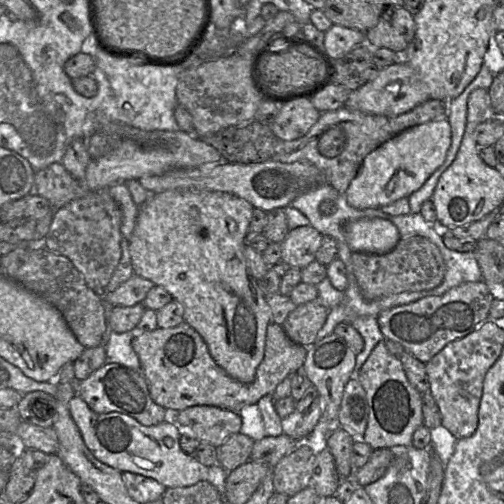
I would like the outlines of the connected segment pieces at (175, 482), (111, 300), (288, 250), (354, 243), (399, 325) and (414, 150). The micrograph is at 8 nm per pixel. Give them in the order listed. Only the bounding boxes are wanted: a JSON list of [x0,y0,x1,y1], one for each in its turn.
[[69,396,207,489],[102,274,154,307],[281,226,322,269],[343,218,400,254],[376,280,493,364],[346,119,451,209]]

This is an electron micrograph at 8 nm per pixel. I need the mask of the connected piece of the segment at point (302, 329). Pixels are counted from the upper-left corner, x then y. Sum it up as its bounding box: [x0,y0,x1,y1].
[281,300,329,347]

